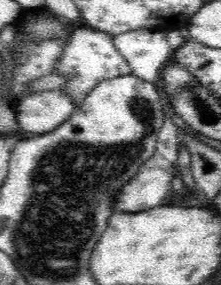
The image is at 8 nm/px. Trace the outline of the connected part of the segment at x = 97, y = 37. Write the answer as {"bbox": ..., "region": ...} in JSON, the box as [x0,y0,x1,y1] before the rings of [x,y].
{"bbox":[54,26,131,106],"region":[[[83,26],[76,29],[66,40],[61,57],[57,60],[54,72],[67,78],[63,91],[80,106],[90,91],[102,80],[131,74],[128,61],[120,54],[112,40],[114,35]]]}

